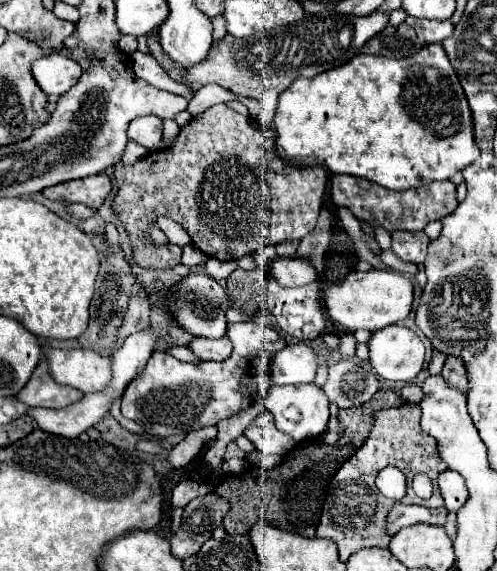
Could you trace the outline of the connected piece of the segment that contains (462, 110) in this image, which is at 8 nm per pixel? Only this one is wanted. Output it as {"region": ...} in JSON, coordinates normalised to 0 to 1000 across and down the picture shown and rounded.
{"region":[[[885,75],[857,79],[821,103],[716,96],[700,110],[628,138],[596,138],[559,170],[551,229],[555,264],[571,285],[644,289],[664,303],[740,313],[789,335],[909,313],[966,275],[938,166]]]}

